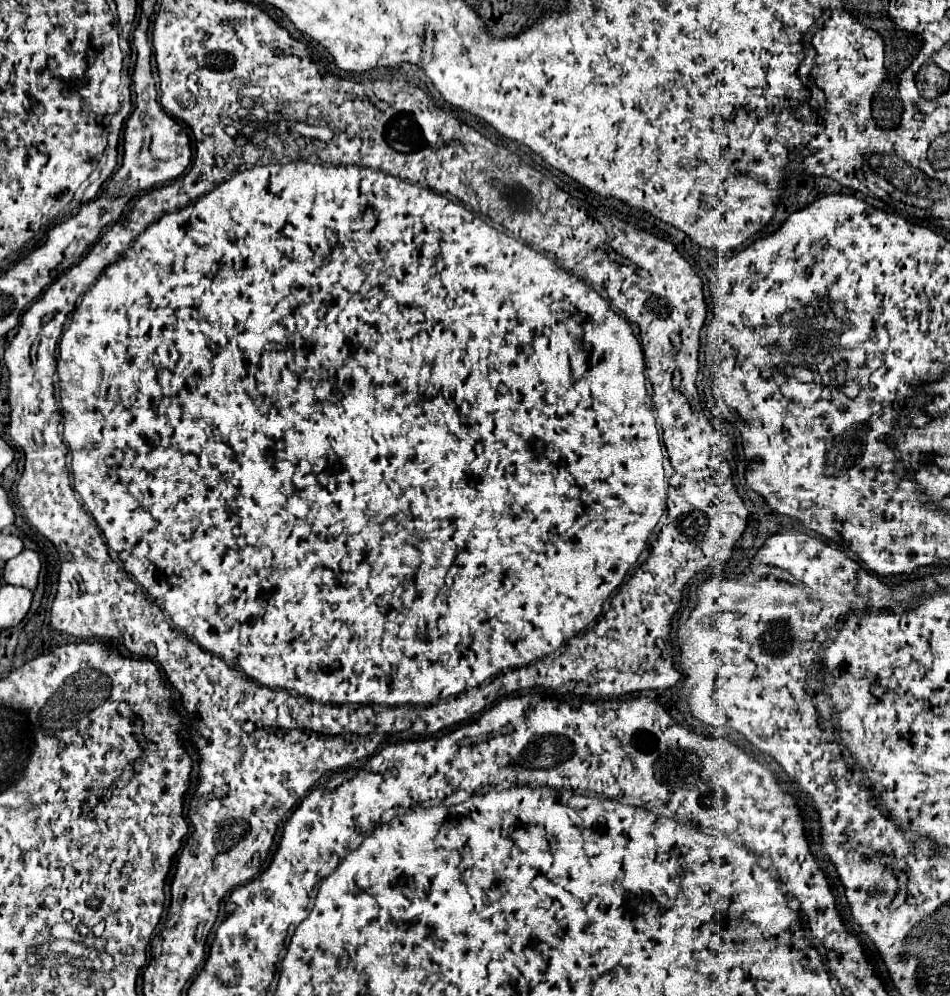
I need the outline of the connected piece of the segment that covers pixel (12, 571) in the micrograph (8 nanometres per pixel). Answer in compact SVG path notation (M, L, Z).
M21 551L17 557L5 563L3 581L7 585L17 585L33 591L37 587L39 571L41 571L39 555L35 551Z

